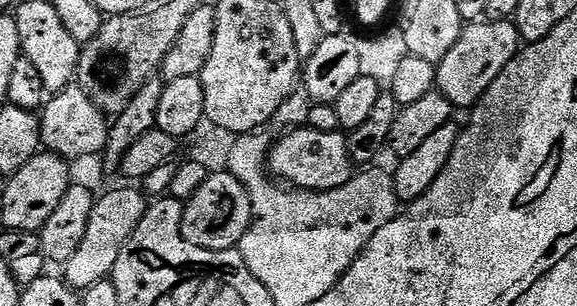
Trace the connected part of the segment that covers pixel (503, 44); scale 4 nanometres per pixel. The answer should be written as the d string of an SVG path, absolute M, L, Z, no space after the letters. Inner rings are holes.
M480 19L468 24L457 43L453 43L453 51L449 51L449 55L445 55L445 59L438 62L435 71L438 92L444 93L451 100L452 106L478 106L479 100L499 78L501 71L505 71L507 64L519 54L520 48L521 38L514 20Z

